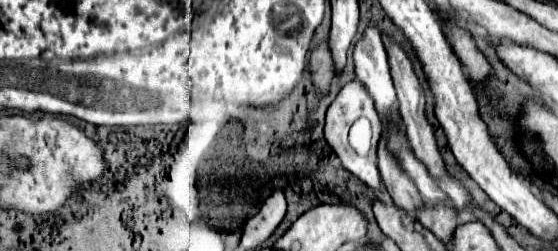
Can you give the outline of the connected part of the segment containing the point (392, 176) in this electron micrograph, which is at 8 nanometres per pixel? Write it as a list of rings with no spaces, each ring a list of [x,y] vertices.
[[[382,121],[382,135],[378,141],[378,169],[380,177],[384,181],[384,187],[392,195],[394,203],[404,207],[408,213],[414,213],[416,207],[420,207],[420,193],[416,193],[416,185],[408,181],[406,173],[400,173],[400,165],[384,153],[384,121]]]

